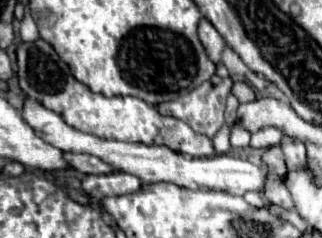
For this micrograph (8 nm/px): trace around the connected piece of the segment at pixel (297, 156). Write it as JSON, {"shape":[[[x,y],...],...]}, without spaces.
{"shape":[[[282,136],[280,148],[286,156],[286,166],[294,168],[294,166],[304,166],[306,164],[306,148],[300,140],[294,140],[290,136]]]}

